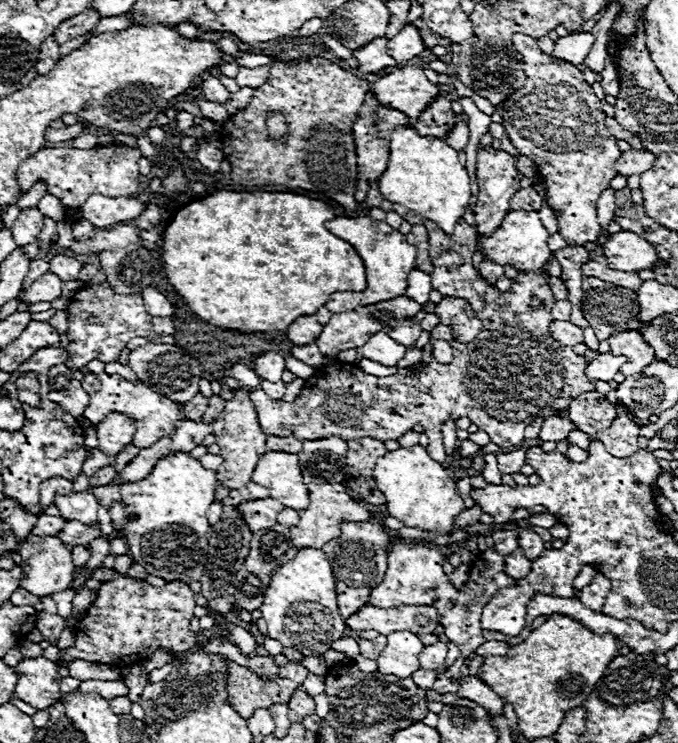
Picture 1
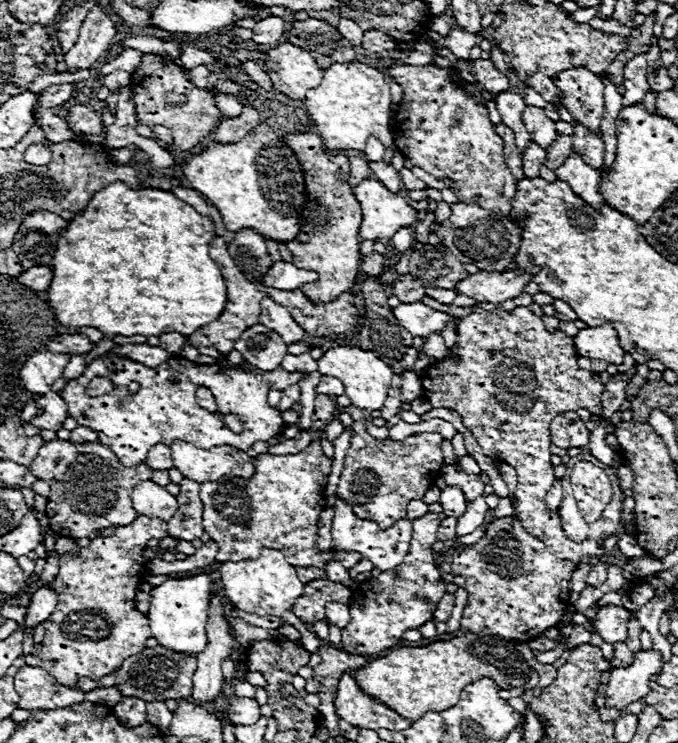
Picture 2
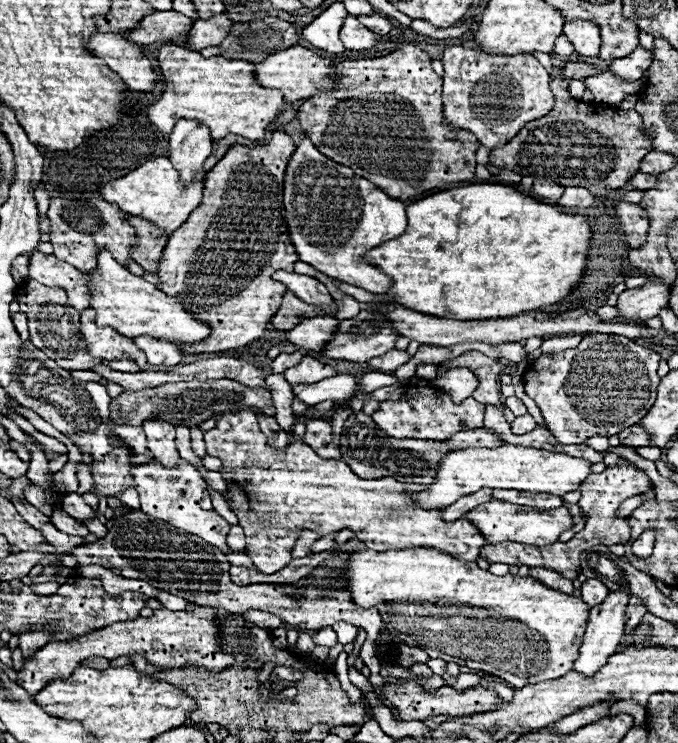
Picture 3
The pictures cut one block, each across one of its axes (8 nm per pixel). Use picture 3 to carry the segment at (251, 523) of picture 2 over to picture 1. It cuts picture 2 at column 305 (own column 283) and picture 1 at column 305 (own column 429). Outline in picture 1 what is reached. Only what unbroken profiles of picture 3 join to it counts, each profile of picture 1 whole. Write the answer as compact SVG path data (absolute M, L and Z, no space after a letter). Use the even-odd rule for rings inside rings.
M308 484L308 492L310 492L310 504L304 512L300 514L300 522L296 526L290 528L292 534L292 546L296 550L300 548L322 548L328 540L338 538L340 536L340 522L364 522L370 518L370 512L354 502L346 490L344 484Z

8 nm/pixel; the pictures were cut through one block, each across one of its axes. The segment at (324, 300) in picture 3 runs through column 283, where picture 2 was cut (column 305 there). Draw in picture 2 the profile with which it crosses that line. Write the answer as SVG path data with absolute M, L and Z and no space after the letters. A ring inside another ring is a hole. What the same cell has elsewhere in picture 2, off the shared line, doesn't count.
M284 260L272 262L272 268L266 272L266 276L262 278L262 284L268 284L272 288L288 288L288 290L296 290L306 282L316 282L318 276L314 272L296 268L294 264L288 264Z

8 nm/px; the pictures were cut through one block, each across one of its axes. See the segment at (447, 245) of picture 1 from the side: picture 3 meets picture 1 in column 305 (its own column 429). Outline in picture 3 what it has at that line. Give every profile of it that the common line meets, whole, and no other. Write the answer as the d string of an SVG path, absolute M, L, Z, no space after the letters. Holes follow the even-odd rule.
M426 380L420 382L420 384L410 384L408 386L408 392L400 398L400 400L386 400L386 402L380 402L380 410L372 414L374 422L388 434L388 436L396 436L396 438L416 438L416 440L444 440L448 436L452 436L454 432L460 432L460 430L468 430L468 428L482 428L482 422L484 422L484 410L486 406L476 402L472 396L466 398L464 402L460 404L454 404L452 398L442 392L440 388L432 388Z

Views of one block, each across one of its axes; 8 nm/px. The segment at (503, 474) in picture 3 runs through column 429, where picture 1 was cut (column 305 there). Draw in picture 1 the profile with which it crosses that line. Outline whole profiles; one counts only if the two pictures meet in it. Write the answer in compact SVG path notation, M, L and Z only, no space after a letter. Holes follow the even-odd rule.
M266 452L256 464L252 480L268 488L270 496L286 508L308 508L308 490L302 482L296 454Z

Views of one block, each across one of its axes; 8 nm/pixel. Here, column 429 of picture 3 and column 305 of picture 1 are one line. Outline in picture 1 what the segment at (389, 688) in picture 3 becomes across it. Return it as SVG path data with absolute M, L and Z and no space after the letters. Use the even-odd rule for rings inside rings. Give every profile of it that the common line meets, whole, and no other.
M300 686L300 688L296 688L296 692L292 694L292 698L290 698L290 702L288 702L288 708L290 708L290 712L288 712L290 722L296 722L296 720L302 722L306 716L312 716L312 714L314 714L314 700L312 700L312 696L308 696L306 690Z

